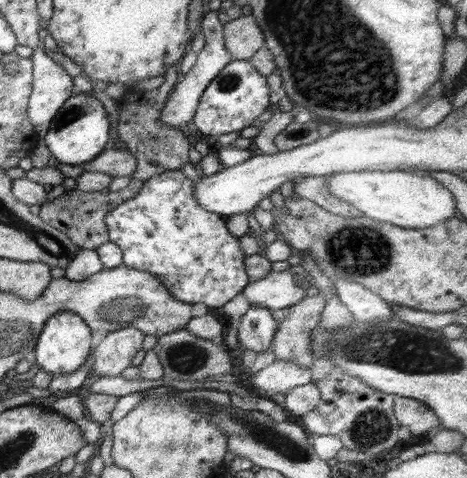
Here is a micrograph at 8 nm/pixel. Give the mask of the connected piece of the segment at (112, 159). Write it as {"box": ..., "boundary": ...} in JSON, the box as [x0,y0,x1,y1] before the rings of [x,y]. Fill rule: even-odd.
{"box":[83,146,135,177],"boundary":[[[107,146],[95,158],[83,164],[85,171],[101,172],[108,177],[129,177],[135,170],[135,158],[128,151]]]}

